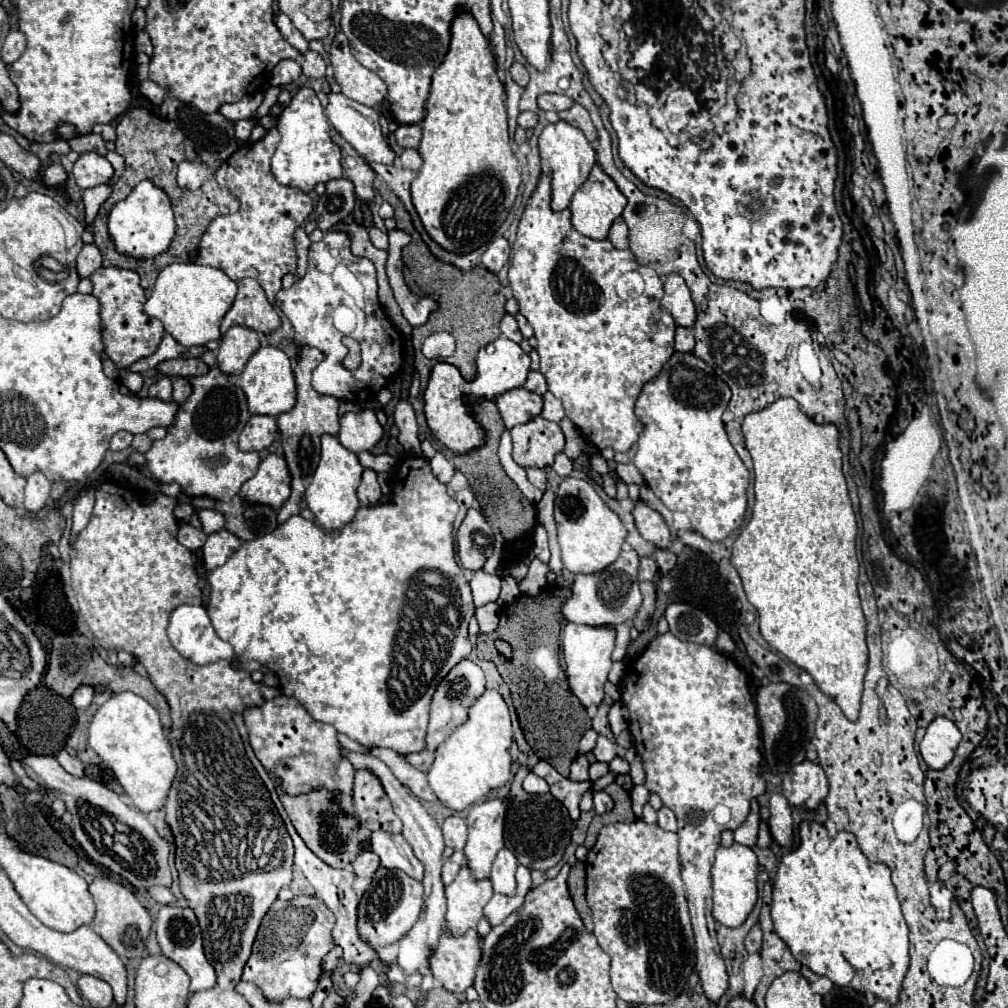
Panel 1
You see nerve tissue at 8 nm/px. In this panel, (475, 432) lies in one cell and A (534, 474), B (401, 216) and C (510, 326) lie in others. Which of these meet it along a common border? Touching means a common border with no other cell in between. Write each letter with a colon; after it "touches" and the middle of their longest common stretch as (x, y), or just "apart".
A: apart
B: touches (474, 361)
C: touches (510, 339)

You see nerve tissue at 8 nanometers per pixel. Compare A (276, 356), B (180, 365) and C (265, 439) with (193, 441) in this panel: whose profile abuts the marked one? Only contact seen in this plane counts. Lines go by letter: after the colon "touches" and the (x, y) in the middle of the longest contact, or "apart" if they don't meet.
A: touches (245, 397)
B: touches (199, 375)
C: touches (238, 439)

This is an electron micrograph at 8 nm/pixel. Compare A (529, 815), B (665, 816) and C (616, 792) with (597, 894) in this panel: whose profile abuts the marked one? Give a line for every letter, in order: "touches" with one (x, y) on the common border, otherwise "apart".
A: apart
B: touches (665, 829)
C: touches (610, 823)

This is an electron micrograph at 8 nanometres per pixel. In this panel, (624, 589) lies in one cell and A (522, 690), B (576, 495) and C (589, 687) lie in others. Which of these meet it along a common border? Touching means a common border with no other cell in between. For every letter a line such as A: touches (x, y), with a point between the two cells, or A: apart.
A: touches (562, 603)
B: touches (598, 571)
C: touches (600, 625)

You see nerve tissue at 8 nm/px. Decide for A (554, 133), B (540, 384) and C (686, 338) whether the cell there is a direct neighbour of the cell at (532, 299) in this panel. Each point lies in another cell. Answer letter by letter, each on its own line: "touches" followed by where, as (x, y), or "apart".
A: touches (551, 194)
B: touches (545, 379)
C: touches (674, 339)

